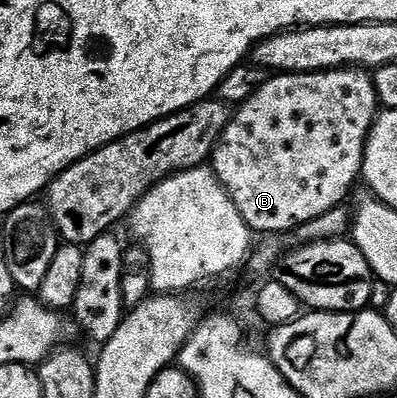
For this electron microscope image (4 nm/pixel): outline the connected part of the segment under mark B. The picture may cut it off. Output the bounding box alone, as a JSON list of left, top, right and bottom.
[212,68,380,234]

